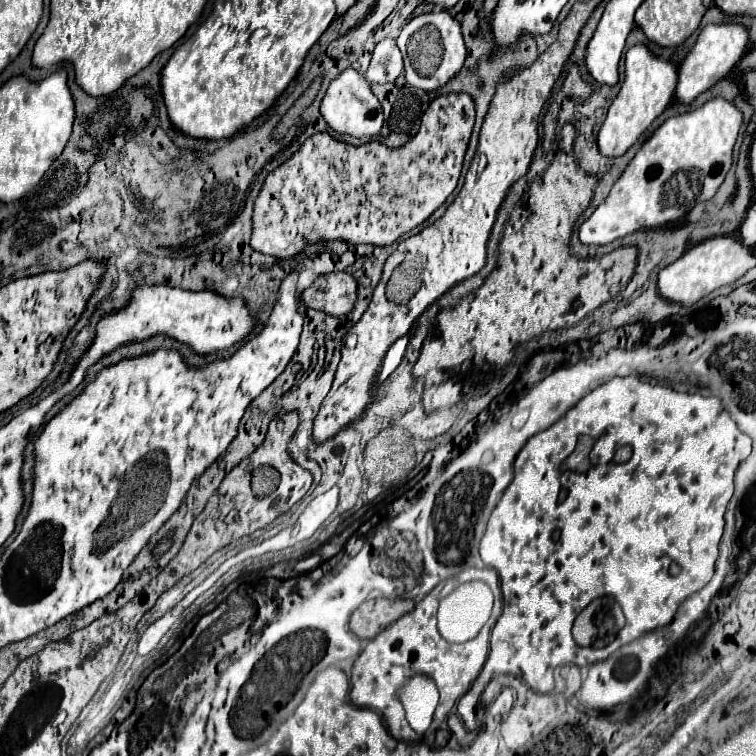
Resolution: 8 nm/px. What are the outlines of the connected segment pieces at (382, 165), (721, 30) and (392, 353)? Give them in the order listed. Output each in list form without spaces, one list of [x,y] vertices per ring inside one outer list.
[[[444,94],[430,102],[430,108],[422,116],[420,132],[400,148],[388,148],[380,140],[372,140],[360,146],[342,144],[328,132],[310,136],[300,150],[286,160],[280,168],[268,174],[262,192],[254,203],[254,232],[250,246],[262,254],[274,254],[278,258],[296,256],[306,246],[316,242],[344,240],[350,244],[374,244],[386,246],[400,236],[422,224],[456,188],[460,178],[464,152],[474,126],[474,100],[470,94]]]
[[[708,24],[702,28],[702,32],[696,38],[694,48],[686,54],[678,68],[678,84],[674,96],[682,104],[690,104],[706,92],[710,86],[714,86],[718,80],[722,80],[738,62],[740,56],[744,56],[744,50],[748,50],[750,40],[748,40],[748,30],[740,24]]]
[[[404,336],[404,338],[396,340],[396,342],[390,346],[390,350],[388,350],[386,358],[384,358],[384,364],[382,364],[382,368],[380,368],[380,374],[378,374],[378,384],[382,384],[382,380],[388,378],[388,376],[396,370],[396,366],[402,362],[406,344],[408,344],[408,338]]]

